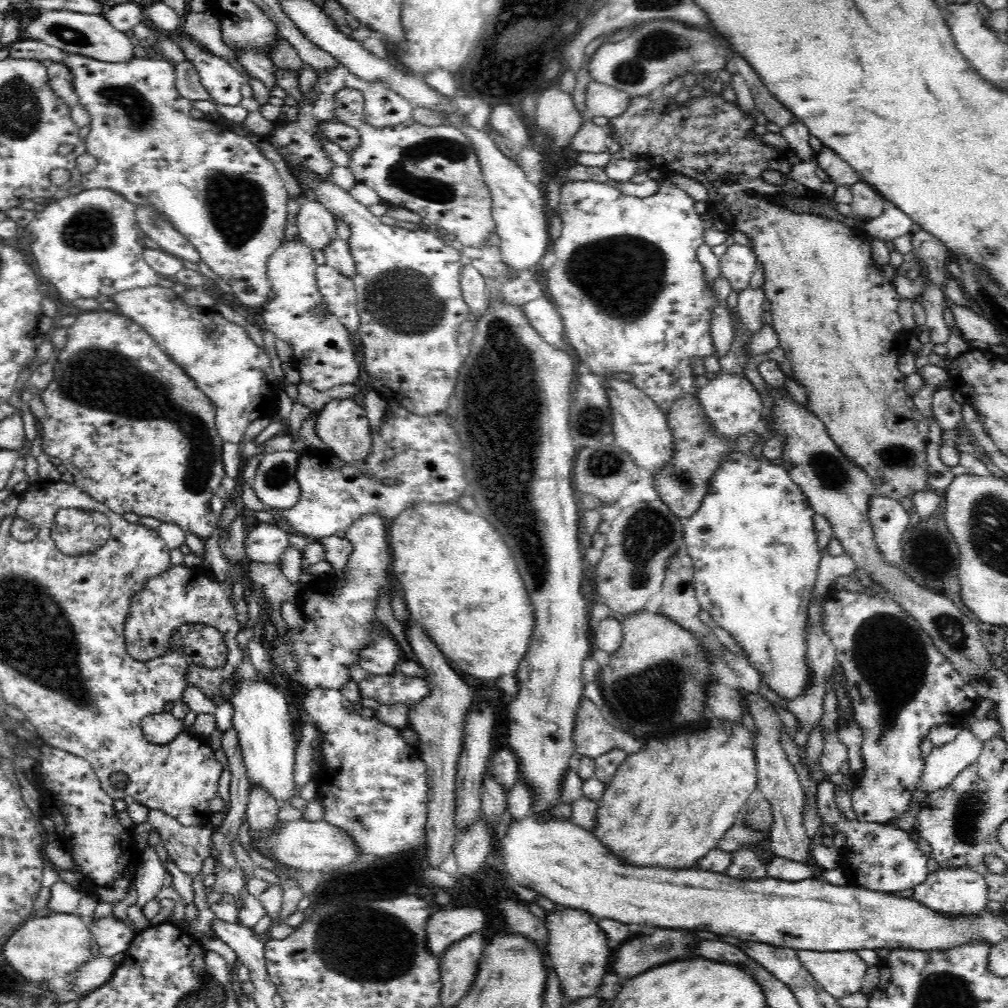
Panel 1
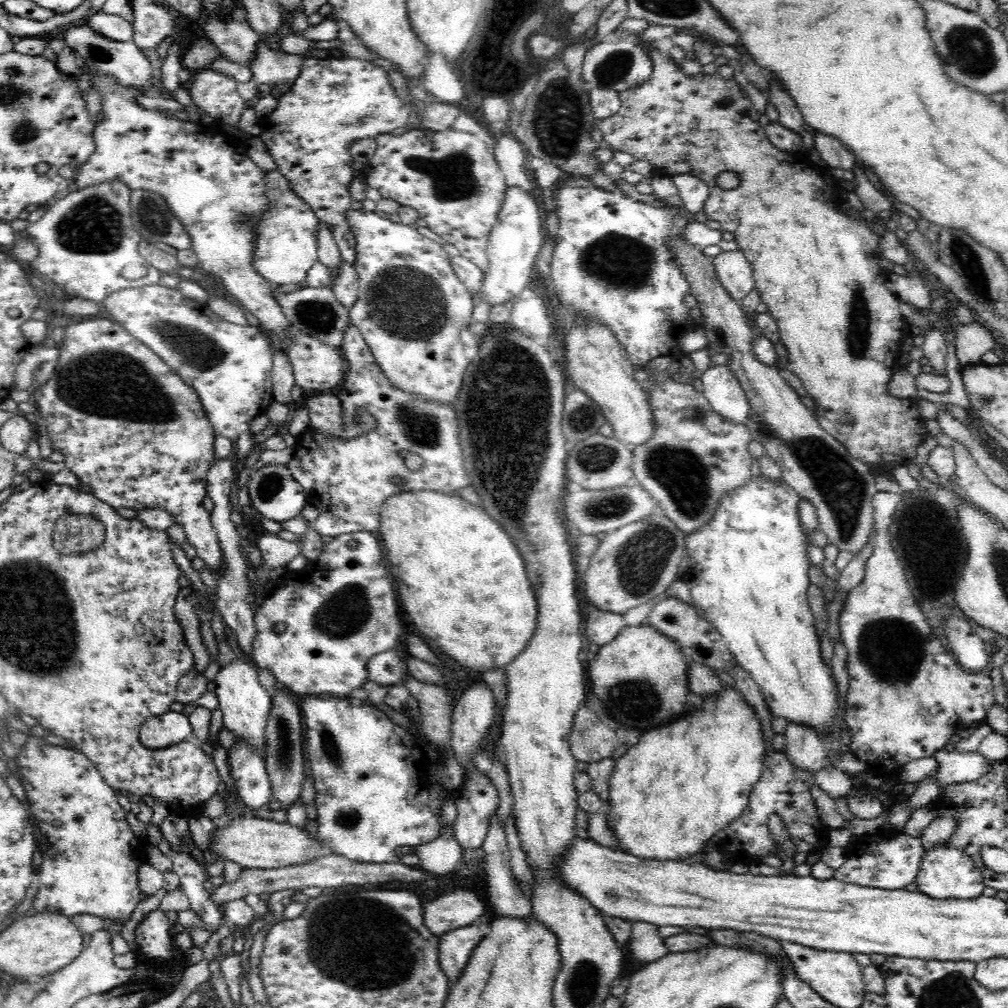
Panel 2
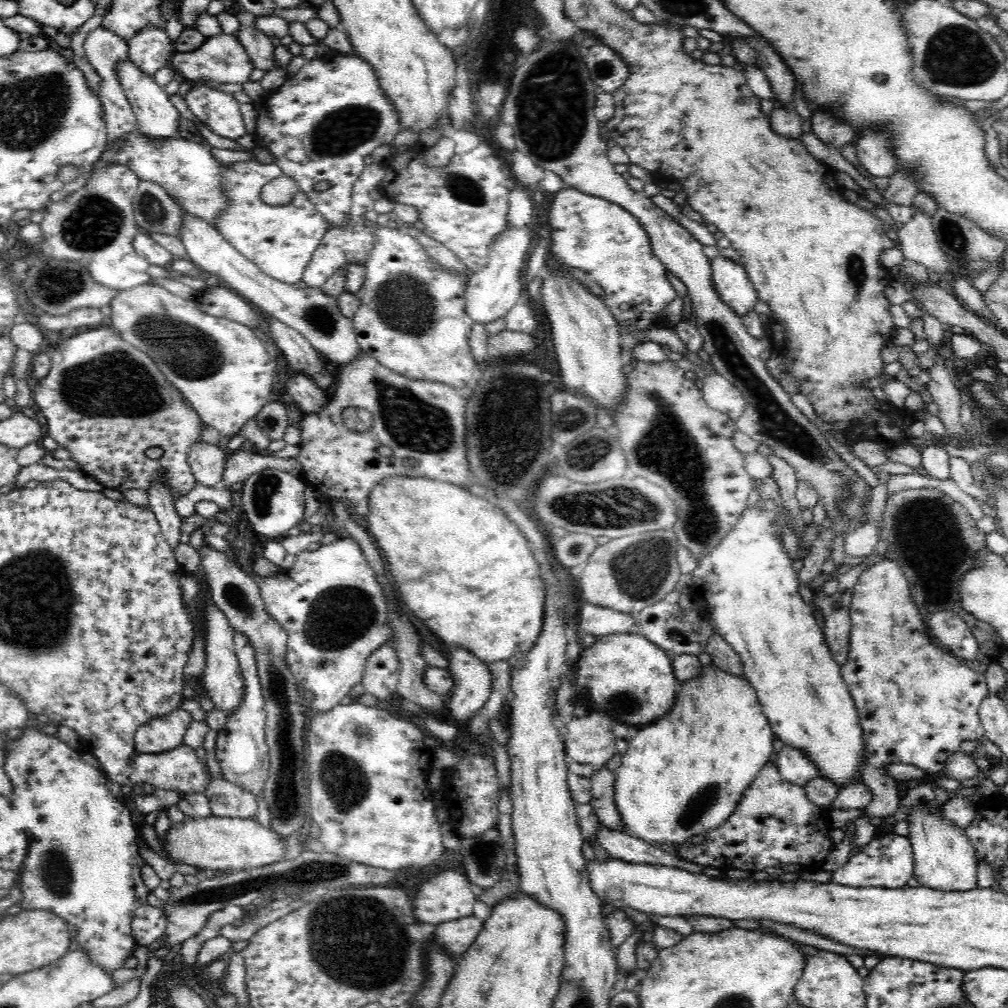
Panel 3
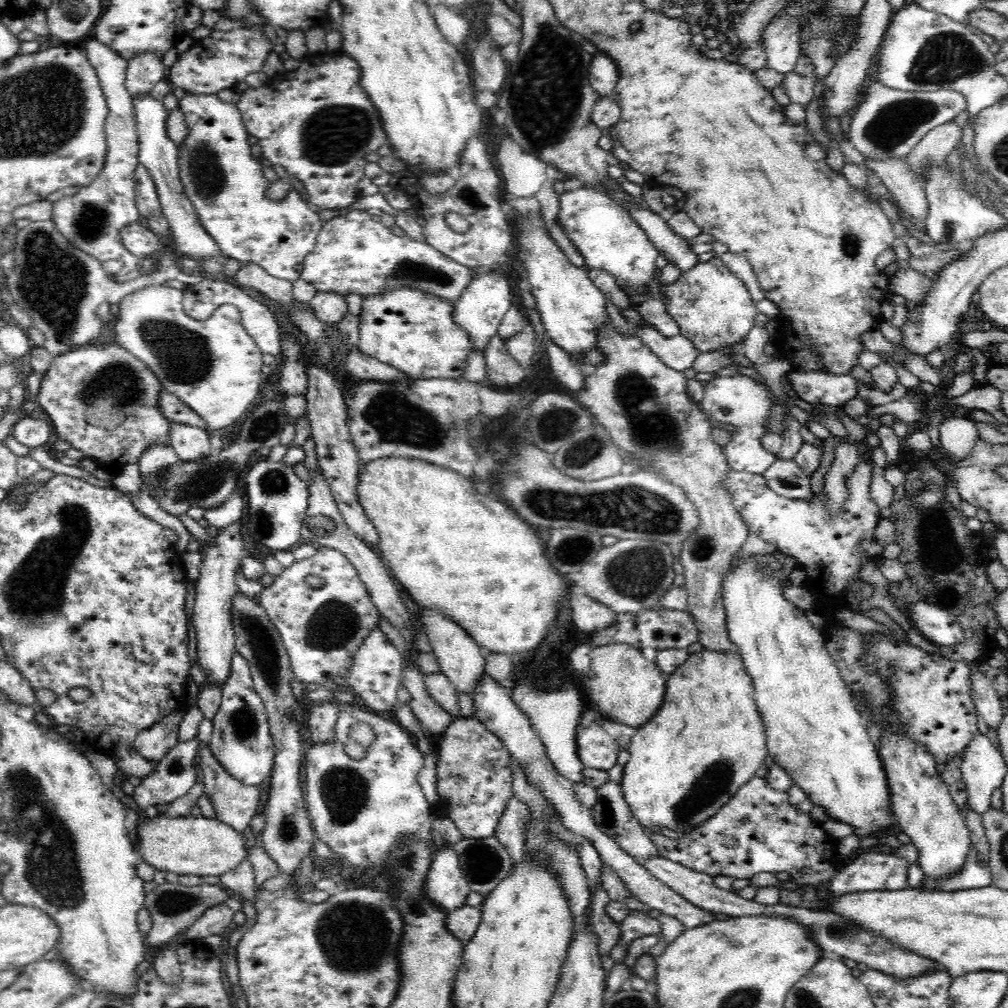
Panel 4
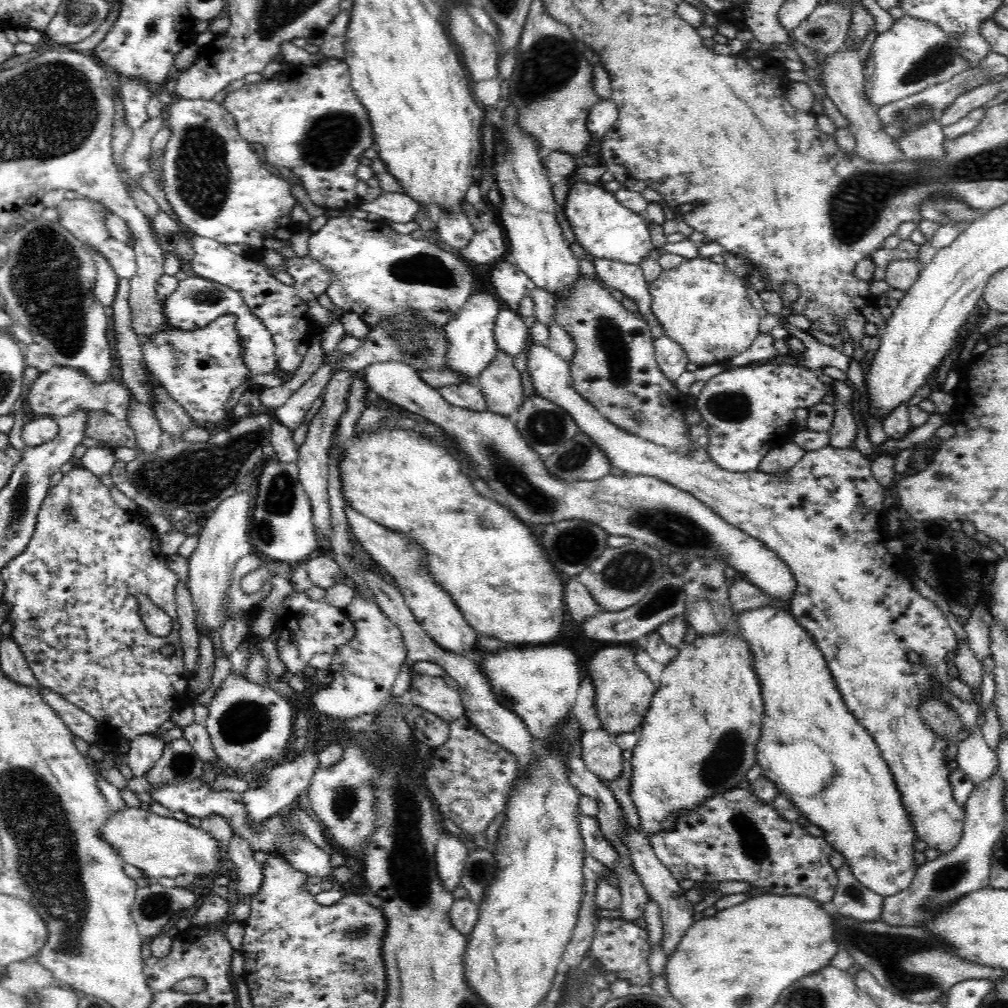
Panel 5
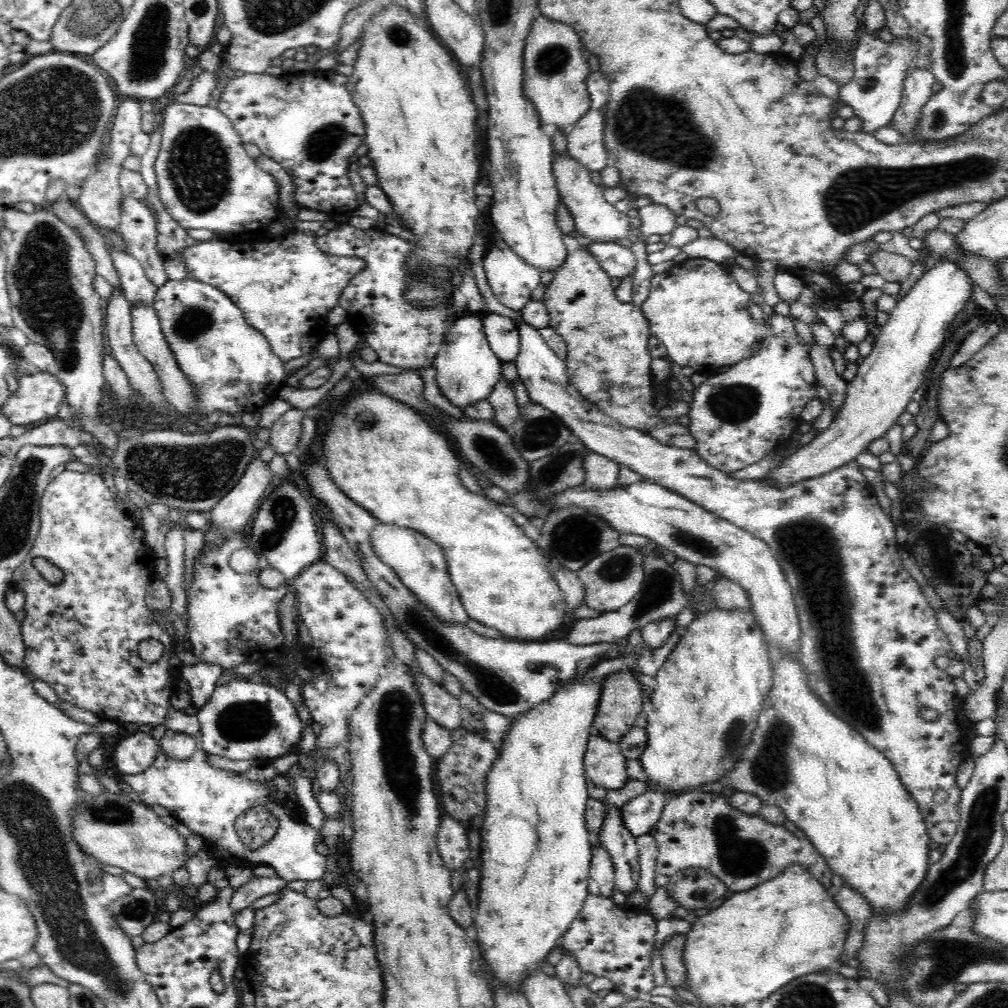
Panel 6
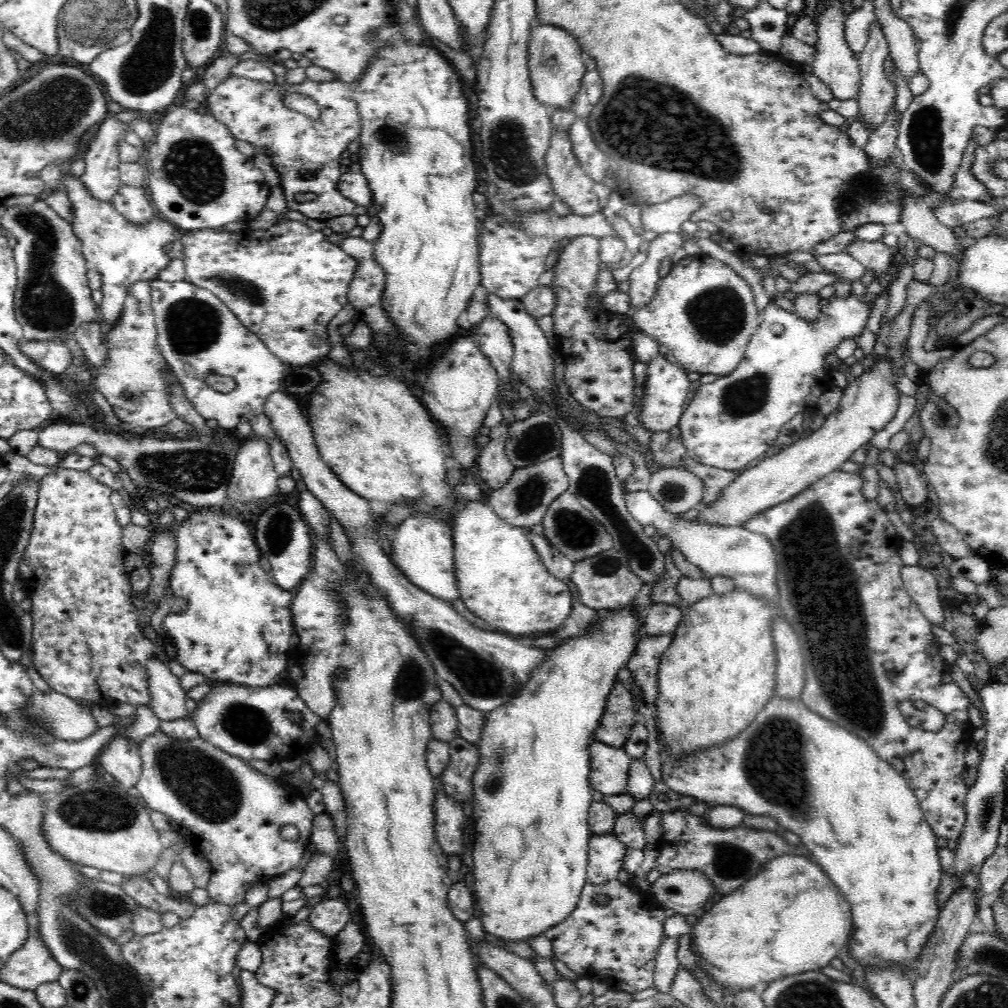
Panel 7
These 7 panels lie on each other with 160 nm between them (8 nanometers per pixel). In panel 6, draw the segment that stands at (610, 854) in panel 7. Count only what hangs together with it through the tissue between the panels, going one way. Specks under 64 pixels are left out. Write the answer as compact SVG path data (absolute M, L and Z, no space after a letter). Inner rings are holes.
M598 840L593 841L589 868L589 894L610 898L615 890L614 867L611 856Z

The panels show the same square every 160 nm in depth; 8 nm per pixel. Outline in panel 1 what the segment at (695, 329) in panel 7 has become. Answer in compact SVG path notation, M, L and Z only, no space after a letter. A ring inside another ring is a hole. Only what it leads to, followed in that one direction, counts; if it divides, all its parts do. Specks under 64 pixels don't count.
M733 243L719 258L721 275L730 282L731 288L739 294L749 286L757 267L758 259L752 246Z

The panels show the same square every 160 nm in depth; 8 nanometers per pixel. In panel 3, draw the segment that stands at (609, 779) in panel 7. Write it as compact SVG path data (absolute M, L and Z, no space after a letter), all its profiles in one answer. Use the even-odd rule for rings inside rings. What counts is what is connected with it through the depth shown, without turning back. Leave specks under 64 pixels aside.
M602 713L574 717L567 729L565 752L570 761L601 768L616 754L615 735Z

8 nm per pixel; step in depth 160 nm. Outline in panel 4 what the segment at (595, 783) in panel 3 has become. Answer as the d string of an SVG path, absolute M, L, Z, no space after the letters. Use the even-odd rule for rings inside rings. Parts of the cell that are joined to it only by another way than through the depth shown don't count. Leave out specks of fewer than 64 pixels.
M609 780L596 789L597 801L591 810L598 828L637 860L658 854L659 848L652 837L644 834L638 819L634 819L621 784Z

